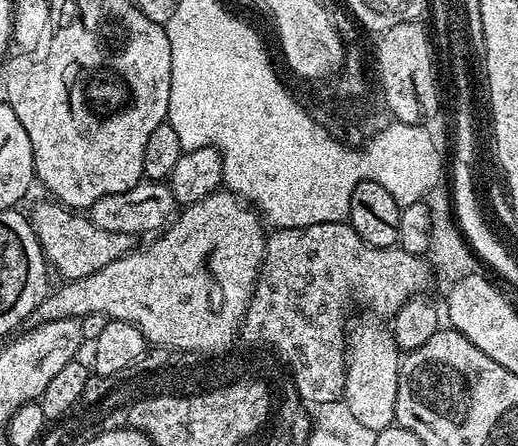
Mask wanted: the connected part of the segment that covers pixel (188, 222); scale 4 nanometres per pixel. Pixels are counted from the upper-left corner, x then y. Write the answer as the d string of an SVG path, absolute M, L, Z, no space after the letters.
M216 192L205 196L205 200L195 202L191 206L182 207L178 211L174 221L162 233L150 239L152 242L148 244L147 250L139 250L139 248L132 249L130 254L122 254L117 260L105 264L105 268L101 268L89 276L81 276L80 278L64 281L62 284L59 284L63 286L57 287L56 290L54 287L41 300L41 304L37 304L37 308L33 308L33 312L27 317L26 325L28 327L40 326L53 320L65 320L66 318L80 319L85 317L89 312L101 312L102 314L106 314L108 319L133 324L143 333L148 343L155 348L182 351L184 354L190 356L215 356L218 355L215 354L218 350L221 350L220 352L230 351L236 345L237 341L235 341L235 337L237 339L240 337L243 317L247 311L248 304L251 303L251 293L255 291L255 281L259 278L259 270L263 266L263 253L267 247L267 234L265 233L265 229L263 230L262 225L264 226L264 223L261 221L260 215L254 209L249 208L248 203L244 202L238 194Z

